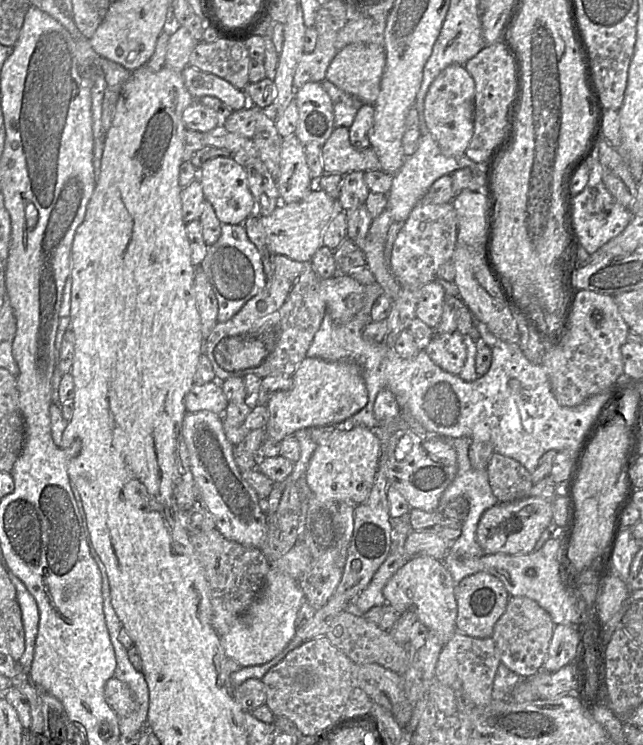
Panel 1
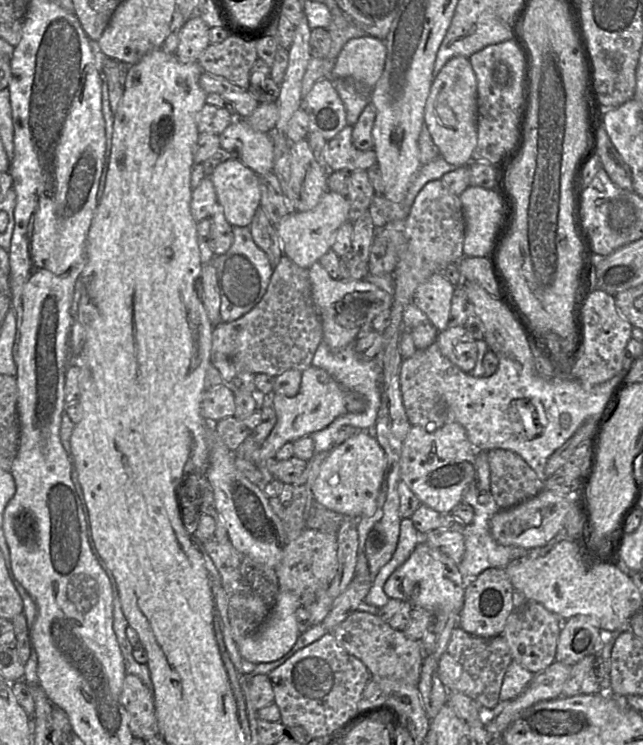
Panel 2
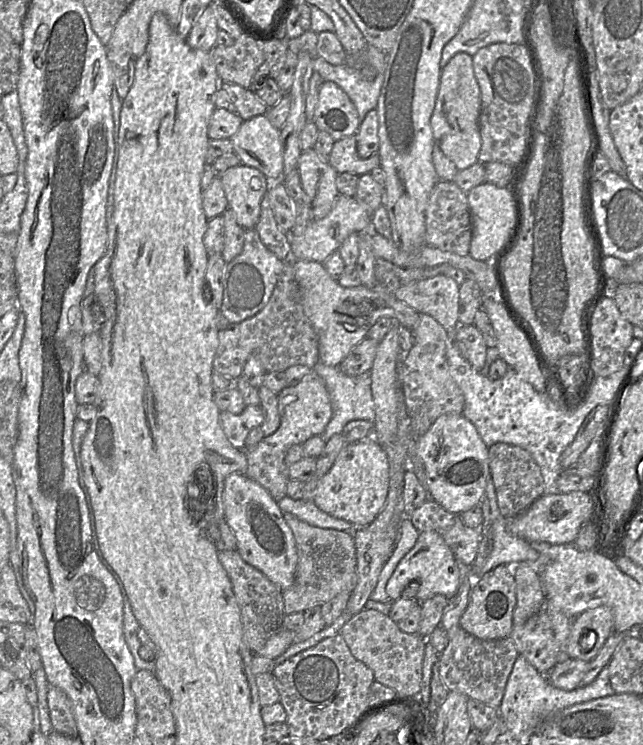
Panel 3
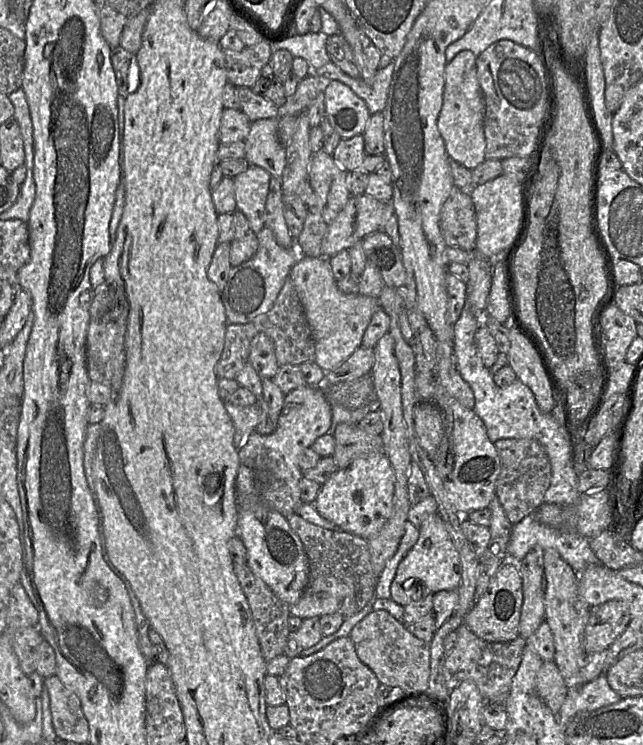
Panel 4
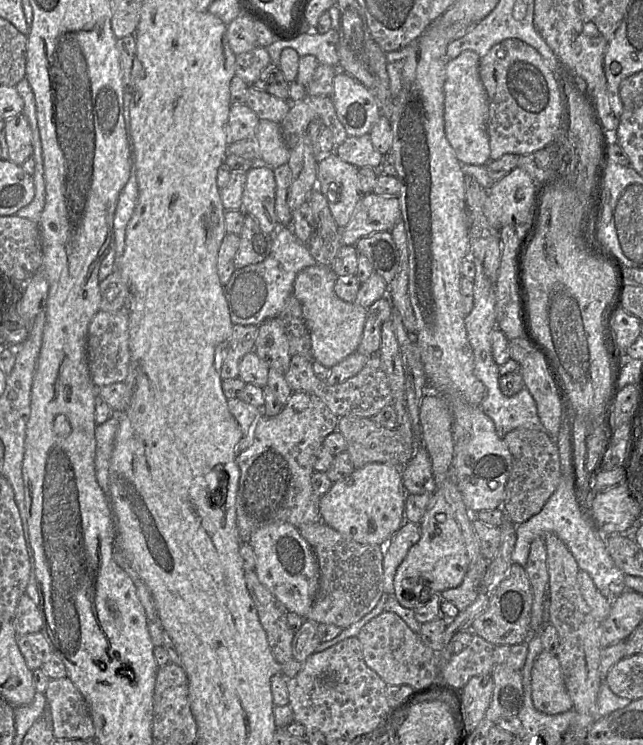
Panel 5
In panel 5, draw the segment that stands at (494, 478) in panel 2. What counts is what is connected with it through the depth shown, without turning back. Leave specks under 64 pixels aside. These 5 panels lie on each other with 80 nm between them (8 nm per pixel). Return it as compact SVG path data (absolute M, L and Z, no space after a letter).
M519 428L505 434L502 440L511 454L512 466L501 509L513 524L520 524L539 513L558 487L561 478L558 446L544 430Z

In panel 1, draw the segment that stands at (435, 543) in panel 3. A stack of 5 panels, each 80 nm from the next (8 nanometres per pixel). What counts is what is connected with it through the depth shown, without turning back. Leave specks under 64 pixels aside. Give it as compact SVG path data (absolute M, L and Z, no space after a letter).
M417 556L411 558L390 578L382 593L387 604L397 612L414 613L417 620L446 645L456 632L457 603L454 587L455 582L443 561L429 556Z

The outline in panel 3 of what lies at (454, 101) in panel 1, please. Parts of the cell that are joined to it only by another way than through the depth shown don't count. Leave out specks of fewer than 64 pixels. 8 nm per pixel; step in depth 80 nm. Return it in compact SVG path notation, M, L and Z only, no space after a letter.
M459 52L441 69L438 93L430 118L430 126L436 144L458 170L478 162L481 148L479 115L480 89L474 75L471 55Z

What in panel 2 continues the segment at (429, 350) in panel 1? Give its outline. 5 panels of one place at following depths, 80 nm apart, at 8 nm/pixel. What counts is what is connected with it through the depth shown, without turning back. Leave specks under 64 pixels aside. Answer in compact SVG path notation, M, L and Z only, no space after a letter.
M463 326L448 327L439 331L435 340L442 356L465 373L476 365L477 341Z

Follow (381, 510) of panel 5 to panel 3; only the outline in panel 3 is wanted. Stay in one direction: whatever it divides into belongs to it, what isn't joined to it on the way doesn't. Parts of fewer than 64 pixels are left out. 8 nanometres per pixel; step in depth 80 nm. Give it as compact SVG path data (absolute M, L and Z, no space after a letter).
M374 438L347 444L315 490L314 503L323 512L351 523L354 527L371 524L384 508L389 490L389 462Z

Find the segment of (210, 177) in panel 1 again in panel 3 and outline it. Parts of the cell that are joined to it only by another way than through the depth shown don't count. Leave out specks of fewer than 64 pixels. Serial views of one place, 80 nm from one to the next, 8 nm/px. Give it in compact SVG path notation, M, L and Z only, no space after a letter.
M244 164L231 167L217 175L220 178L230 211L236 222L244 229L254 229L261 211L261 201L268 190L271 181L258 169Z

